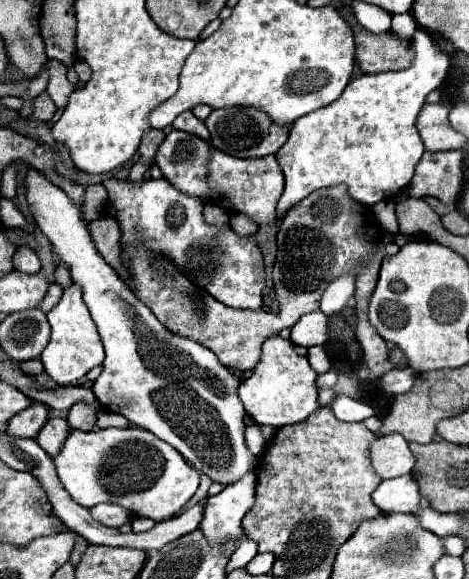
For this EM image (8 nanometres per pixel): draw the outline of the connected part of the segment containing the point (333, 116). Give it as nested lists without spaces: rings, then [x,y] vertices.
[[[416,30],[412,46],[414,60],[410,68],[362,74],[330,106],[318,108],[292,124],[288,142],[276,152],[276,160],[284,172],[284,192],[276,206],[278,218],[320,188],[346,184],[356,202],[374,206],[394,198],[410,184],[414,168],[424,154],[414,120],[426,96],[442,84],[450,66],[448,56],[432,42],[426,30]]]

